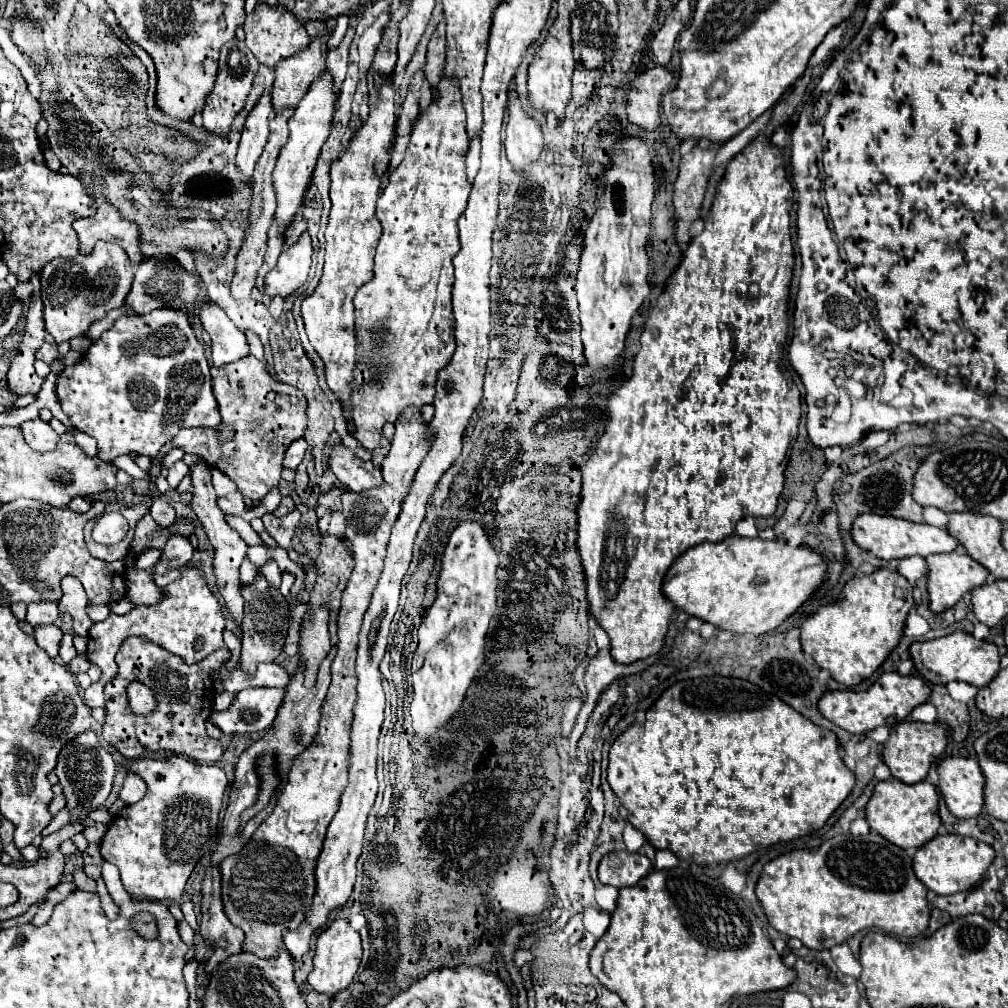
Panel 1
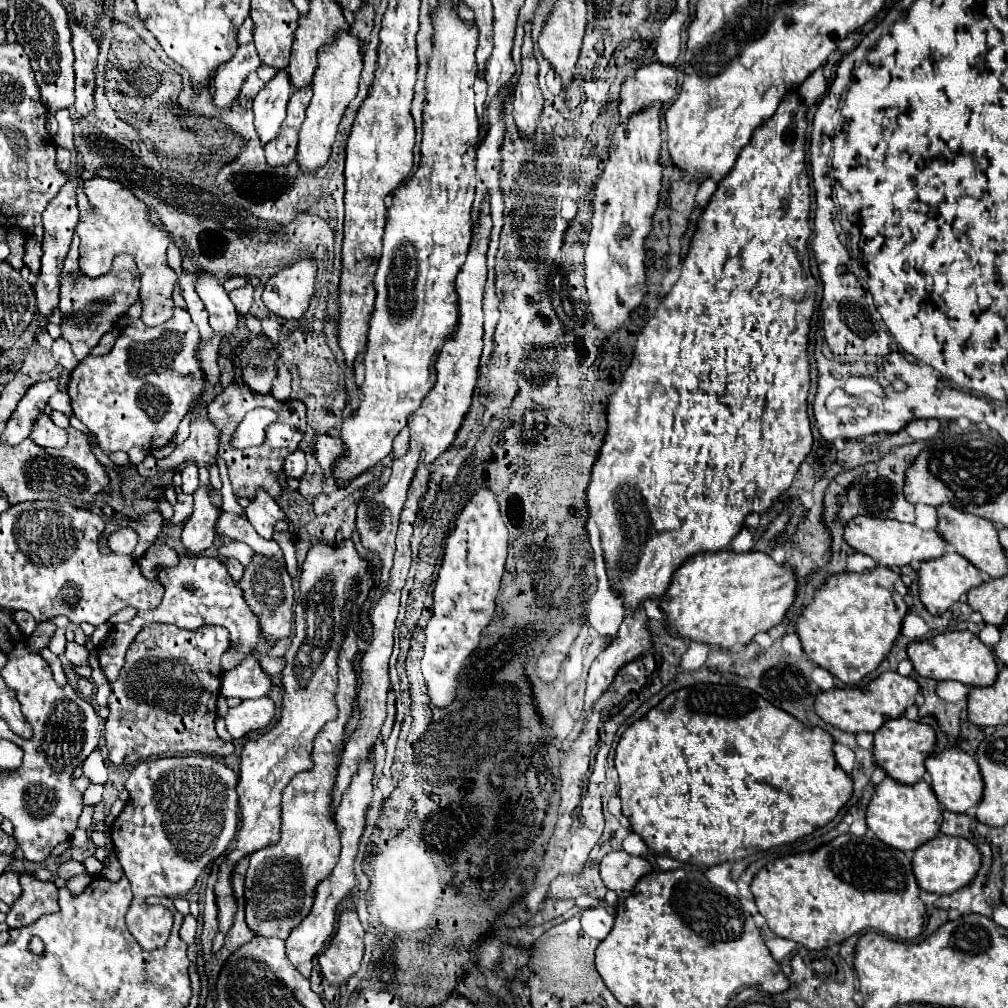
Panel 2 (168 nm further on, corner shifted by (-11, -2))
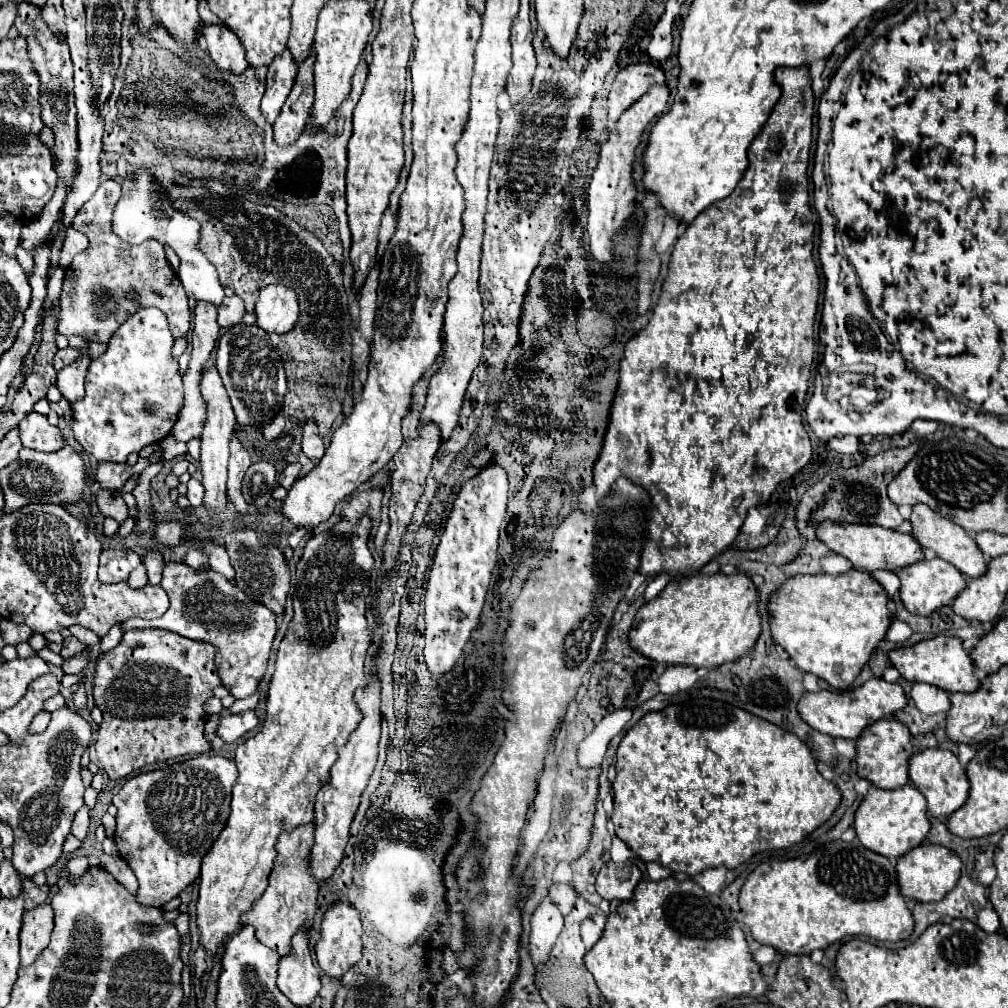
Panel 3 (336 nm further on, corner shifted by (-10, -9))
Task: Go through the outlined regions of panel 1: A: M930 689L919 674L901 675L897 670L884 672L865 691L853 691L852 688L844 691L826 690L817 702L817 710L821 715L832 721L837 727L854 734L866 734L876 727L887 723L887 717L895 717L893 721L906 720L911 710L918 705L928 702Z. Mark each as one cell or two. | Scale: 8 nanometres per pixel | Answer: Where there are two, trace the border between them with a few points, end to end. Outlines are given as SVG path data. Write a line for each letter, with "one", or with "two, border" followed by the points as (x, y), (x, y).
A: one

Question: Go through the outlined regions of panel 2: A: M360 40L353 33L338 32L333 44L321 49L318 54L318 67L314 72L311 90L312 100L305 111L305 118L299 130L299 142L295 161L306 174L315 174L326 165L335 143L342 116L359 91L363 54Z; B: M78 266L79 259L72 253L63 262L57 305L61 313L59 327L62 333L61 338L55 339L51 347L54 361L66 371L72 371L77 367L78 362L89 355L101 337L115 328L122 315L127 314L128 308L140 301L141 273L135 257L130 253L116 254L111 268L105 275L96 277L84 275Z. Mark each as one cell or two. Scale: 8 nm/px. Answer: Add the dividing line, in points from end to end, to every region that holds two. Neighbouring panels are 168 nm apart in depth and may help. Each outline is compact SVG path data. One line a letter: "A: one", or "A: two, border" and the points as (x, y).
A: one
B: two, border (61, 338), (68, 343), (72, 354), (78, 361)

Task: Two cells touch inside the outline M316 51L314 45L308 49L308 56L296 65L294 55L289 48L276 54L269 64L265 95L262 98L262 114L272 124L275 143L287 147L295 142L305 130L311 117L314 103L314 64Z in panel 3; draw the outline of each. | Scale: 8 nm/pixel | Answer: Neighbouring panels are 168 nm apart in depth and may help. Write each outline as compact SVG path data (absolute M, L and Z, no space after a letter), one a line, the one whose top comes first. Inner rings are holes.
M314 45L308 49L308 56L298 64L298 71L291 92L281 107L279 116L272 124L275 143L287 147L295 142L305 130L311 117L314 103Z
M289 48L276 54L268 67L265 95L262 98L262 114L270 124L275 123L285 99L291 92L298 71L294 55Z

